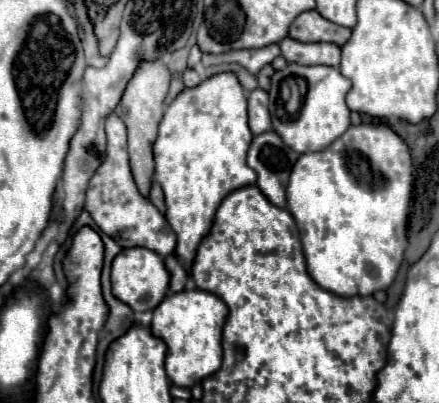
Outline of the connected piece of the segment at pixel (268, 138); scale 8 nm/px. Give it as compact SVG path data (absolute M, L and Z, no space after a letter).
M273 130L257 134L247 152L247 164L257 172L259 190L275 204L285 206L285 186L299 154Z

